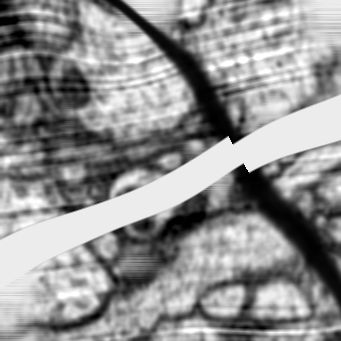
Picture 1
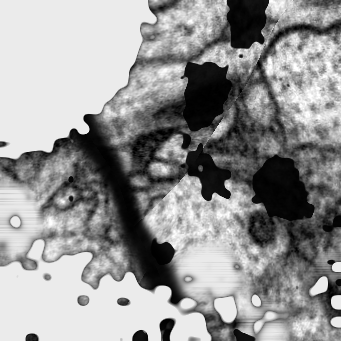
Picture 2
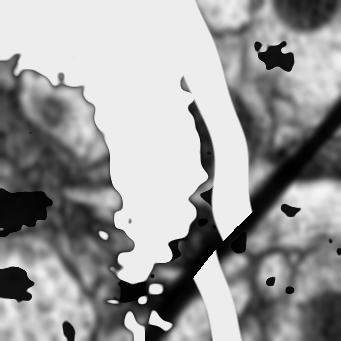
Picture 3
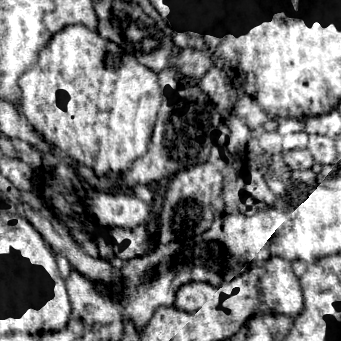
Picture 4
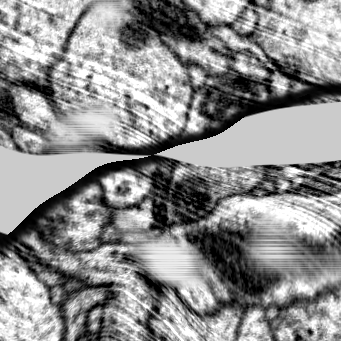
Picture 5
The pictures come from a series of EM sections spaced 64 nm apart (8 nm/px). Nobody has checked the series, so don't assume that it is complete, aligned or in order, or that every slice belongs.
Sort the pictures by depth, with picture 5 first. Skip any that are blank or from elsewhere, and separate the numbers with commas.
5, 4, 3, 2, 1

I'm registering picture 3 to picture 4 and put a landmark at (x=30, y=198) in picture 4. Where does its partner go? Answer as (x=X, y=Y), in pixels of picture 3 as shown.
(x=52, y=215)

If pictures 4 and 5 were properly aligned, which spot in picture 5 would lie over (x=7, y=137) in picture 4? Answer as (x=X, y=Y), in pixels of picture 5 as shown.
(x=30, y=127)

